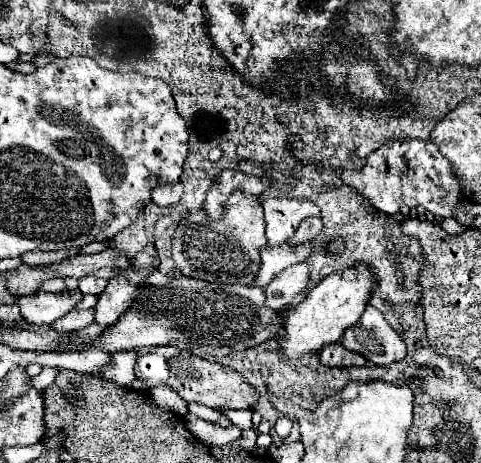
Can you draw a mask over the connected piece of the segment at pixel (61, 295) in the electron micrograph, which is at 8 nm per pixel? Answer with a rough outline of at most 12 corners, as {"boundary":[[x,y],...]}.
{"boundary":[[79,290],[39,292],[17,304],[31,324],[53,324],[75,310]]}

